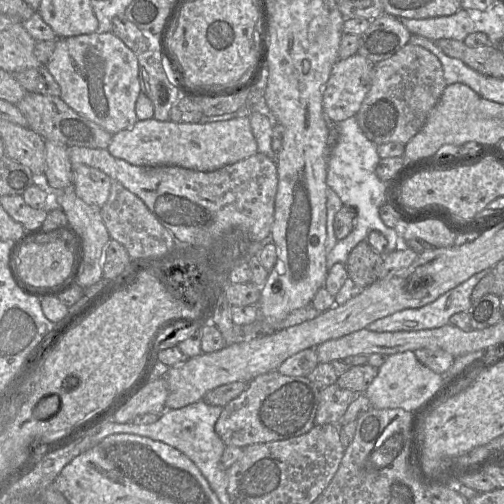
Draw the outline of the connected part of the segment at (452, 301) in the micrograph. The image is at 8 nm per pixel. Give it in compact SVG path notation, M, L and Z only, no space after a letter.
M492 268L484 269L434 302L421 308L398 311L376 320L366 329L373 332L412 332L445 326L449 324L454 314L468 312L472 304L471 294L474 287L491 272Z

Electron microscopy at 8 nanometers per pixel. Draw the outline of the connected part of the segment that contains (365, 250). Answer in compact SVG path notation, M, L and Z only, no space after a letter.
M367 240L358 243L346 261L348 277L359 287L366 288L379 279L384 257Z

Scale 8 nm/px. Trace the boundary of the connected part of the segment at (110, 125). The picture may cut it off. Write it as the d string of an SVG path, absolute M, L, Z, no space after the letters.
M89 33L56 39L56 48L46 64L61 89L60 98L73 110L111 134L132 128L138 121L136 100L141 92L137 55L114 33Z

